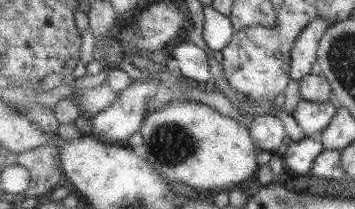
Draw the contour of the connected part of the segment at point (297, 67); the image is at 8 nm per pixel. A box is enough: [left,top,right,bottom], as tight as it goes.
[290,17,331,83]

